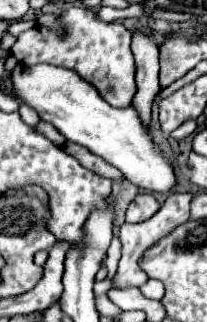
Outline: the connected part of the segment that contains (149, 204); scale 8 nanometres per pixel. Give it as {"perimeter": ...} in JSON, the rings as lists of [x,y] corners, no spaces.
{"perimeter":[[[140,194],[130,202],[130,206],[126,210],[126,222],[128,224],[144,222],[144,220],[152,218],[158,210],[160,210],[160,204],[156,202],[156,198],[152,194]]]}

